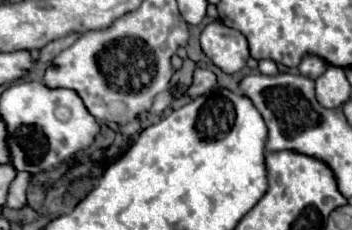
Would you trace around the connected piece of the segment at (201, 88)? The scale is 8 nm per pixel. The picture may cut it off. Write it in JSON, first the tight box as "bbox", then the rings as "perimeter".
{"bbox":[186,68,216,98],"perimeter":[[[196,68],[194,72],[194,84],[190,86],[190,92],[186,92],[188,98],[198,98],[208,94],[212,88],[216,88],[216,74],[206,68]]]}

